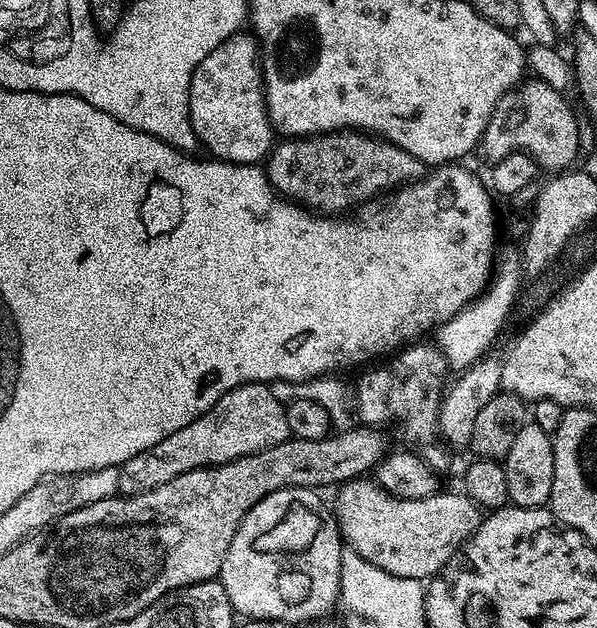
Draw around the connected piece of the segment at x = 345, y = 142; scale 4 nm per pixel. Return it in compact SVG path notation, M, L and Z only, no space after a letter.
M357 130L286 138L281 142L265 161L266 177L279 196L322 214L345 213L403 184L417 181L424 172L422 161L412 154L387 140Z

